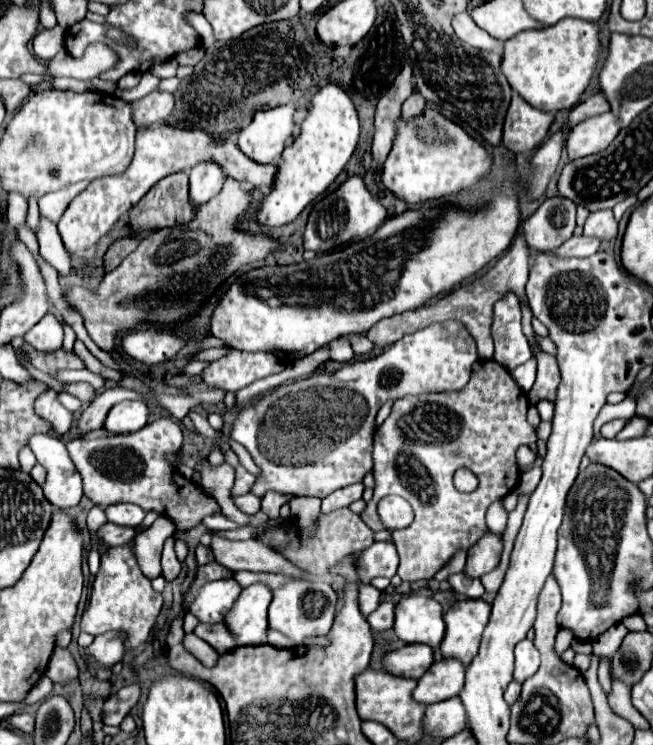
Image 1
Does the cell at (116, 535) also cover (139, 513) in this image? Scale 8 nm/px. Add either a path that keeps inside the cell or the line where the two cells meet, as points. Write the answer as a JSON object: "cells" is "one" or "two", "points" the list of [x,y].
{"cells":"two","points":[[108,521],[120,525],[131,525],[133,528],[136,528]]}

